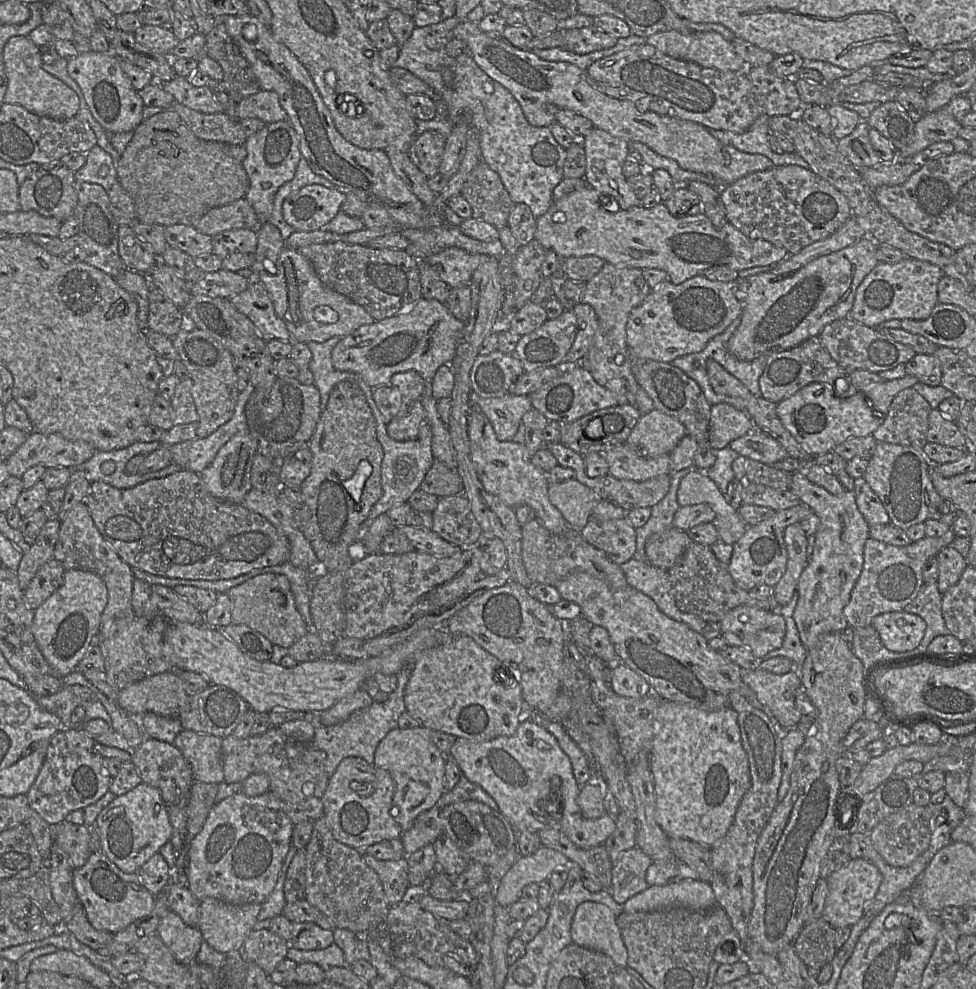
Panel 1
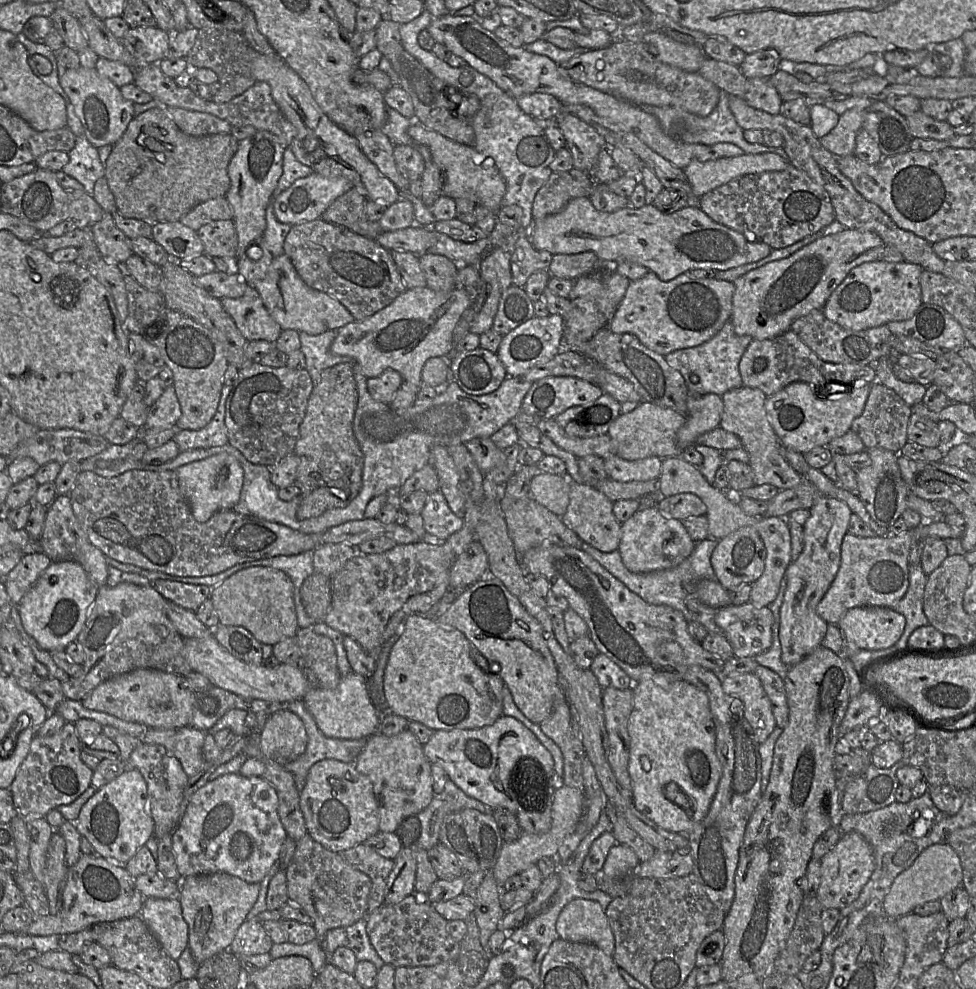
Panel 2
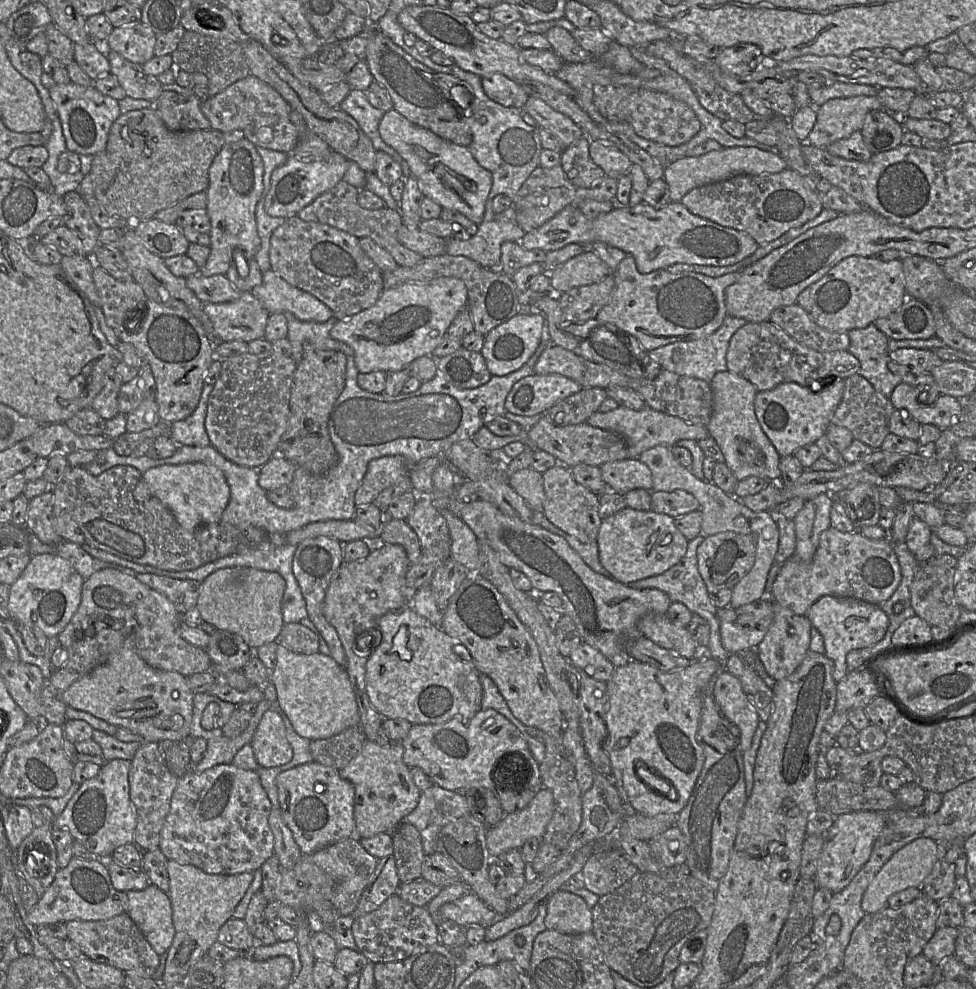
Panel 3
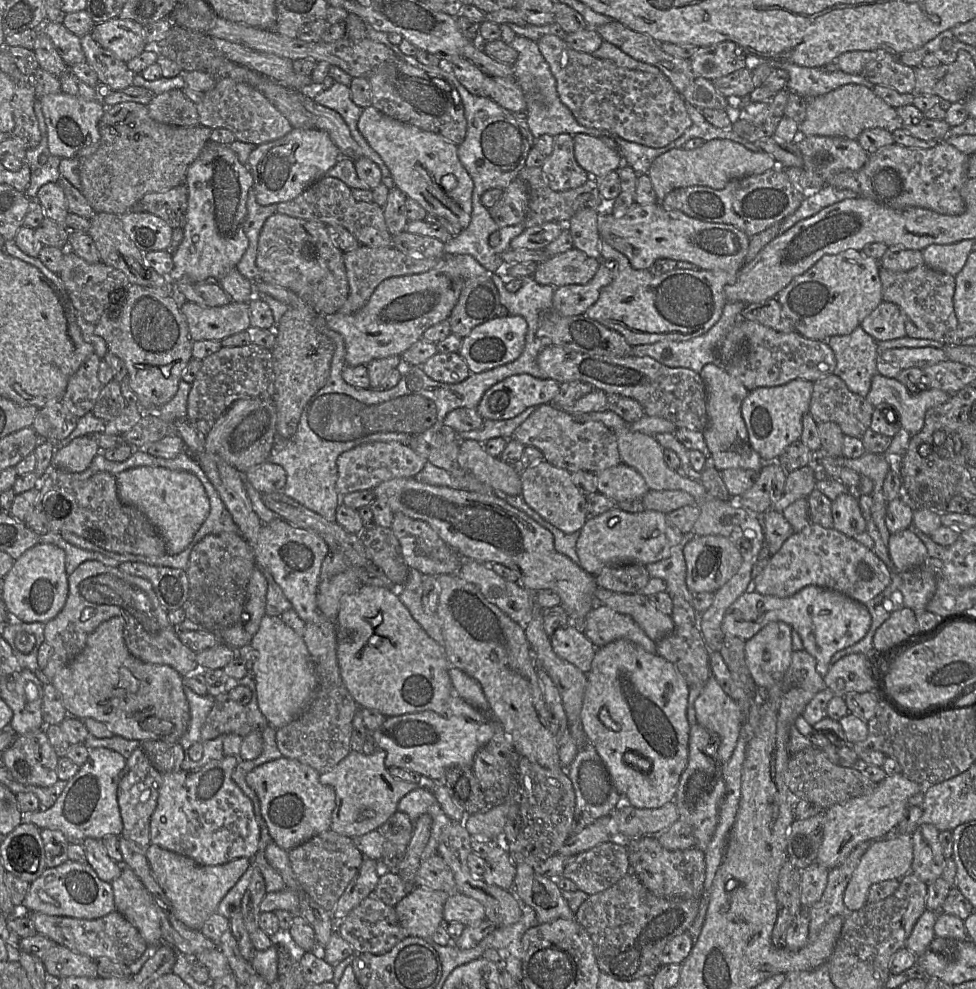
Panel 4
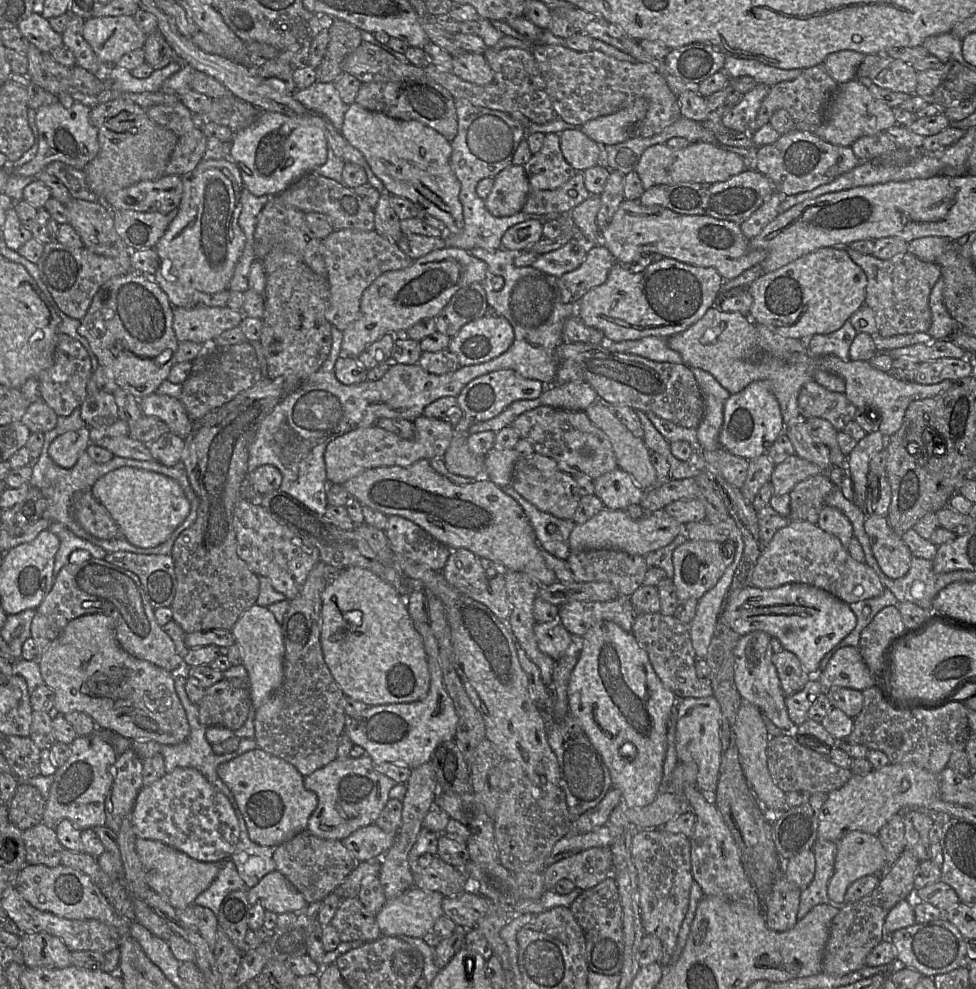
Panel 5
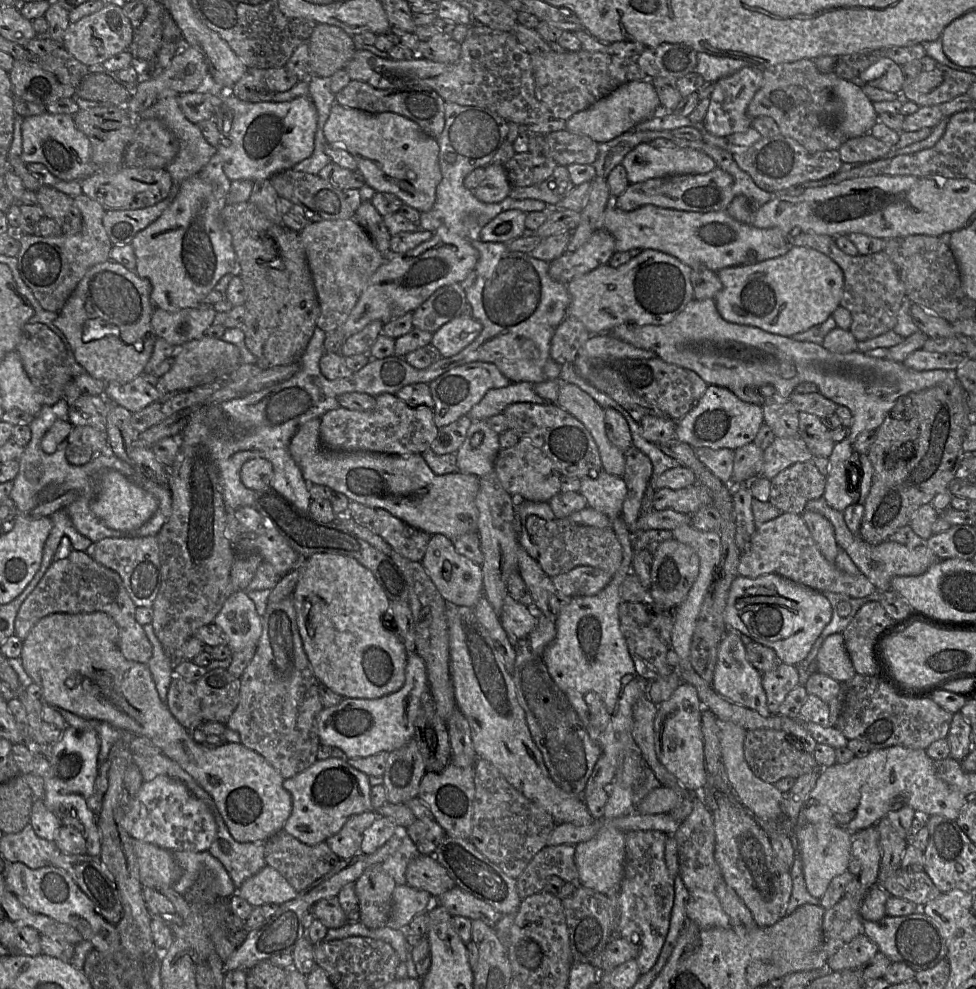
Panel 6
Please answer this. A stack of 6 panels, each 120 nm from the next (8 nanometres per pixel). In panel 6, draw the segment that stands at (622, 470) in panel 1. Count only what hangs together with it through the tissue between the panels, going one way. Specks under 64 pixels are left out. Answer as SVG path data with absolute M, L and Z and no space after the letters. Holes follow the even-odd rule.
M601 470L595 476L582 478L579 493L583 495L588 507L608 516L611 520L621 513L627 486L622 477Z

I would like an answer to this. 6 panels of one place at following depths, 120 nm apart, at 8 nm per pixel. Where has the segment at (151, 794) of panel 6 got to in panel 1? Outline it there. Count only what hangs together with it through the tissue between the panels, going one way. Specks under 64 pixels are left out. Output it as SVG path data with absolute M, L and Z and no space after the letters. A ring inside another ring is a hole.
M270 790L249 797L243 792L216 803L202 830L192 839L188 851L186 883L200 901L215 898L231 904L263 904L273 892L283 861L291 847L294 824L283 809L283 802Z

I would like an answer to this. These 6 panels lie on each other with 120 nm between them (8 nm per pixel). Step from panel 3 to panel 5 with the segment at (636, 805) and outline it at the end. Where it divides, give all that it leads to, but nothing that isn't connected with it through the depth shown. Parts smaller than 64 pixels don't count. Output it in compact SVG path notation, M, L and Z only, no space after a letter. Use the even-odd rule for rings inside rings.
M602 621L581 638L577 662L567 688L570 713L580 722L590 742L609 770L612 784L620 790L625 808L652 803L663 790L660 785L668 748L667 733L671 715L679 698L666 688L655 673L648 654L631 632L614 622Z

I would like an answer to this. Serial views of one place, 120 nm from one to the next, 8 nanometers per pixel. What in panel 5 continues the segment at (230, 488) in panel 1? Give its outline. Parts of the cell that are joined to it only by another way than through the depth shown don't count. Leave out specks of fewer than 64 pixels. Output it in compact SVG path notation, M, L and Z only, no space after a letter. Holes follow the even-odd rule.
M121 467L99 478L90 488L93 496L109 511L123 538L141 547L165 542L190 513L191 503L173 478L153 471Z

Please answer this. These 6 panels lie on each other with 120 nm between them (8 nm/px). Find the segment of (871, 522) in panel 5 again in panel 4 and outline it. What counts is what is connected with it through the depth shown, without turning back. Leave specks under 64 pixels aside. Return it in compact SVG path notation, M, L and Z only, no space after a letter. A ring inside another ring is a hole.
M913 528L891 534L887 549L897 572L909 571L928 561L926 546Z

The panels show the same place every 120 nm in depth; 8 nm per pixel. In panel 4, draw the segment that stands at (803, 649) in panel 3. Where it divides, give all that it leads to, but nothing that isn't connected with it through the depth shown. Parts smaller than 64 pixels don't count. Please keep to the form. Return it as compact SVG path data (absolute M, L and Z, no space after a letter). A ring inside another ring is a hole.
M771 622L745 641L745 659L757 688L769 690L790 666L793 629L786 623Z

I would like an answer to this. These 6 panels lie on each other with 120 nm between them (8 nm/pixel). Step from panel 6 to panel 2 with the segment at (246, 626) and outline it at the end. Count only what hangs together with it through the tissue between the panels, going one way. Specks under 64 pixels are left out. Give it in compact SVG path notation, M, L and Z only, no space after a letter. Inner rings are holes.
M354 671L343 675L335 689L312 687L301 701L326 737L360 739L373 736L379 728L378 711L369 694L367 678Z

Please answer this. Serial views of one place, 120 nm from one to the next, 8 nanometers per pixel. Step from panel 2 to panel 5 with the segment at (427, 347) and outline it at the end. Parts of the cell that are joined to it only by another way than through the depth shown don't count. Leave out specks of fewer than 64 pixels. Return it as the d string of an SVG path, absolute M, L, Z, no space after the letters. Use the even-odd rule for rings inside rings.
M454 247L434 250L416 259L412 265L406 268L385 272L364 290L358 318L342 331L344 355L356 359L370 344L384 335L396 336L422 320L435 319L460 288L472 283L481 283L488 273L490 273L488 267L481 259L476 258L466 250Z

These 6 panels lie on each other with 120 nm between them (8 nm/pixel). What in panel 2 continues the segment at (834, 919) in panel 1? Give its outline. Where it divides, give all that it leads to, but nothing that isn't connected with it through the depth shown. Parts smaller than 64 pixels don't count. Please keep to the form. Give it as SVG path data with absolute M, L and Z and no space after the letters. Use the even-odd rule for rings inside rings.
M842 833L836 845L821 861L821 883L817 891L819 902L824 908L843 909L854 902L875 869L874 851L858 833Z

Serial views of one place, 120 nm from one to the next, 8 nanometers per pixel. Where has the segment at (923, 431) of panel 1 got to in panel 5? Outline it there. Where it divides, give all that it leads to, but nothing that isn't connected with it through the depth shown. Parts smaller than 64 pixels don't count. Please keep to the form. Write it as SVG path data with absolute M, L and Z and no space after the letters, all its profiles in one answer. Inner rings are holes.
M813 379L805 383L799 392L798 410L804 418L819 417L828 420L837 431L843 431L845 425L854 421L859 412L844 393L830 391Z

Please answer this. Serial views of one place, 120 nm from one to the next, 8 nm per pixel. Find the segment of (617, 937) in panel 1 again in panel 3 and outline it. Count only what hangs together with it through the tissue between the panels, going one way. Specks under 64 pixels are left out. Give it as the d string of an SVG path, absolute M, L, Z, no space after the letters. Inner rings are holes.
M563 889L546 900L545 926L563 934L592 933L593 916L585 900Z

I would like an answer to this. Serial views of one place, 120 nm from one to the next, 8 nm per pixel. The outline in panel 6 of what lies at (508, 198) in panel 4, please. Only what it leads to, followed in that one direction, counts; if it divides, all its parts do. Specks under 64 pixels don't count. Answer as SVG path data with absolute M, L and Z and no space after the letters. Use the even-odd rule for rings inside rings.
M491 164L484 168L485 177L471 192L481 202L498 203L510 197L512 186L506 170L501 164Z

